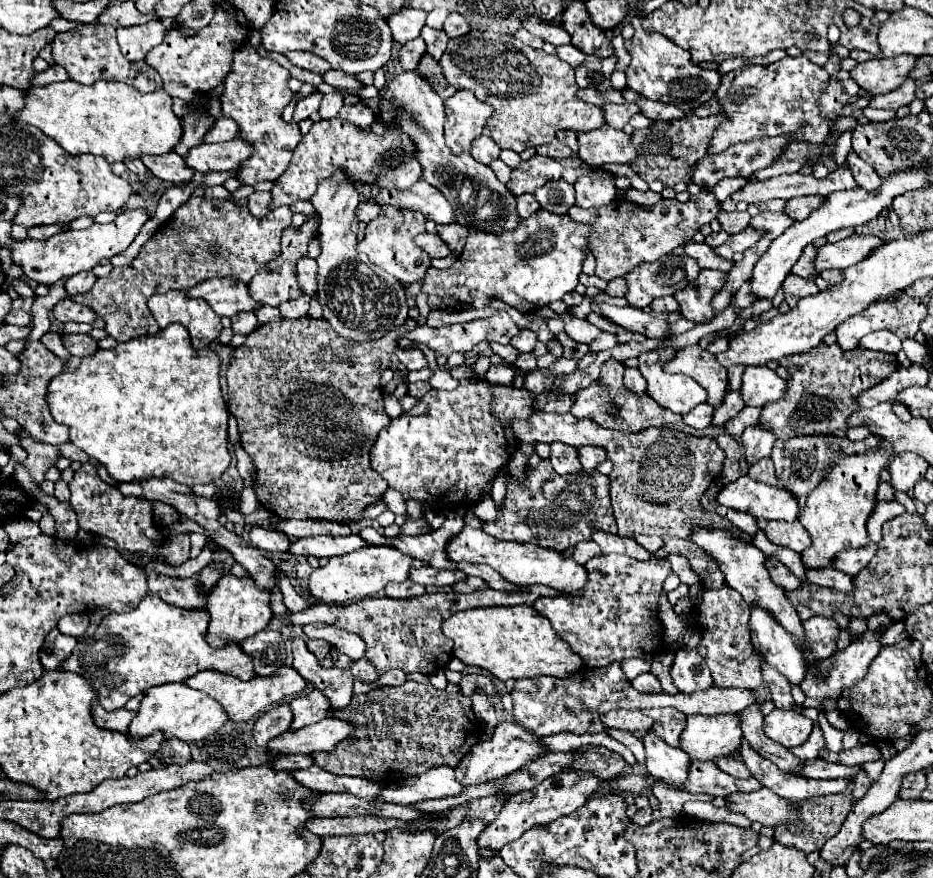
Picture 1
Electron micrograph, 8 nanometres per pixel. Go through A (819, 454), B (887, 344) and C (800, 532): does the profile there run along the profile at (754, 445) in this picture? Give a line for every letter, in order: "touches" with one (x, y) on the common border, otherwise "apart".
A: touches (772, 448)
B: apart
C: apart

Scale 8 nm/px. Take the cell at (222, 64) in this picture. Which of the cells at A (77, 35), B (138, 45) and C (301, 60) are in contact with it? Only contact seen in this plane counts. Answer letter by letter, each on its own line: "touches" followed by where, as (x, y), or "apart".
A: touches (156, 72)
B: touches (156, 45)
C: apart

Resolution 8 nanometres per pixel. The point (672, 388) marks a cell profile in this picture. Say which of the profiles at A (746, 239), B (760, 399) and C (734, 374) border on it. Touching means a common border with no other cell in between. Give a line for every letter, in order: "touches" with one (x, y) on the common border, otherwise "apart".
A: apart
B: apart
C: apart

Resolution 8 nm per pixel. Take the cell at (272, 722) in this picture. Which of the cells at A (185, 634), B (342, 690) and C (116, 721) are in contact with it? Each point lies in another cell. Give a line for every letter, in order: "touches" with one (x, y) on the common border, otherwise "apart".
A: apart
B: apart
C: apart

